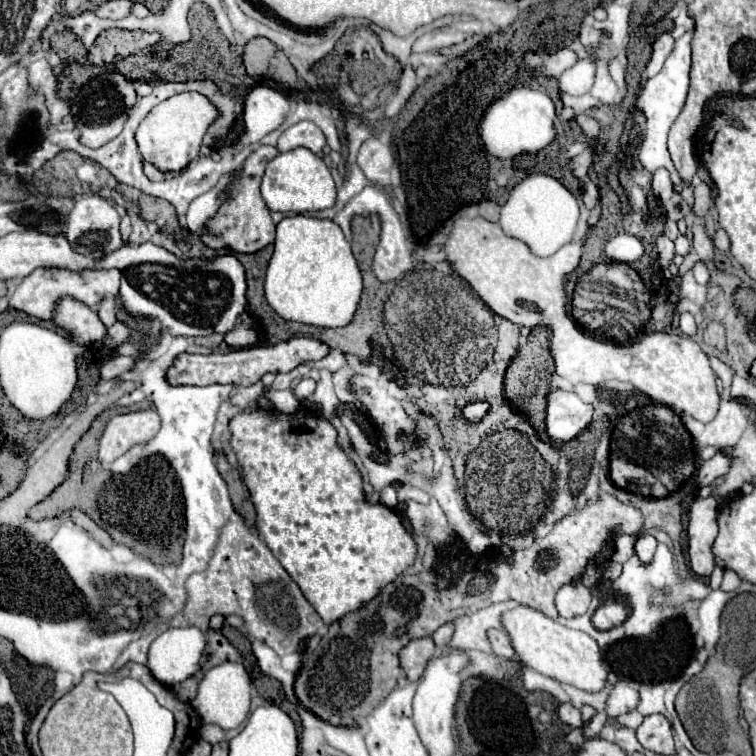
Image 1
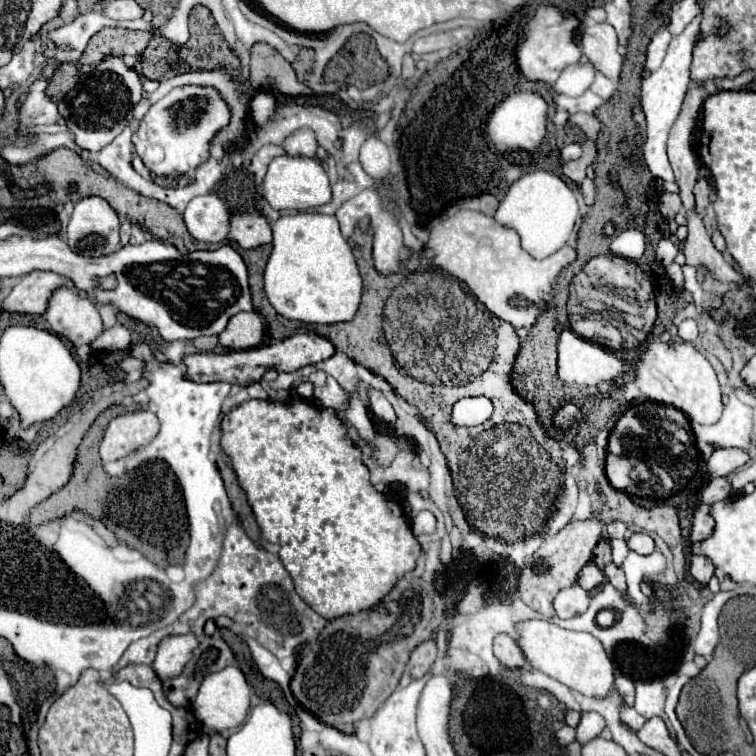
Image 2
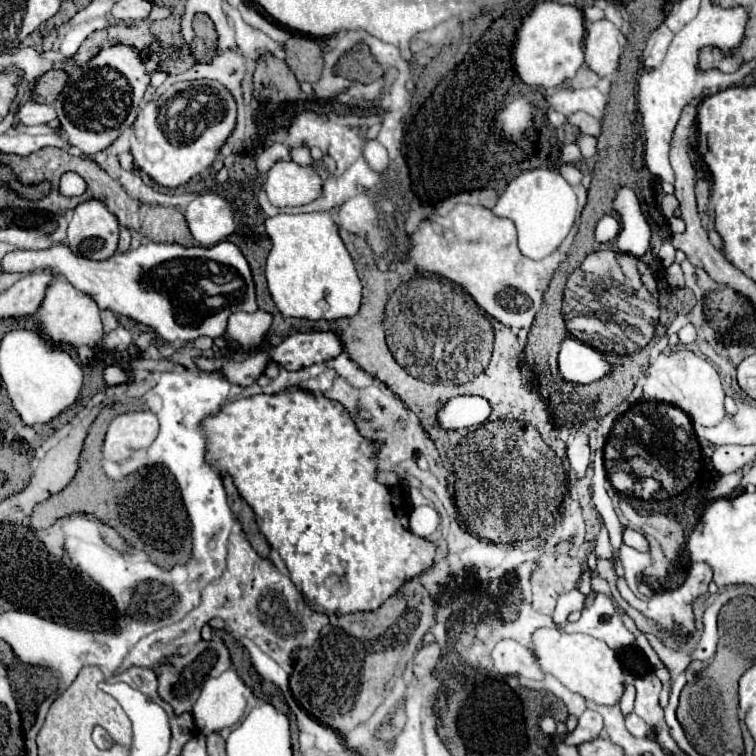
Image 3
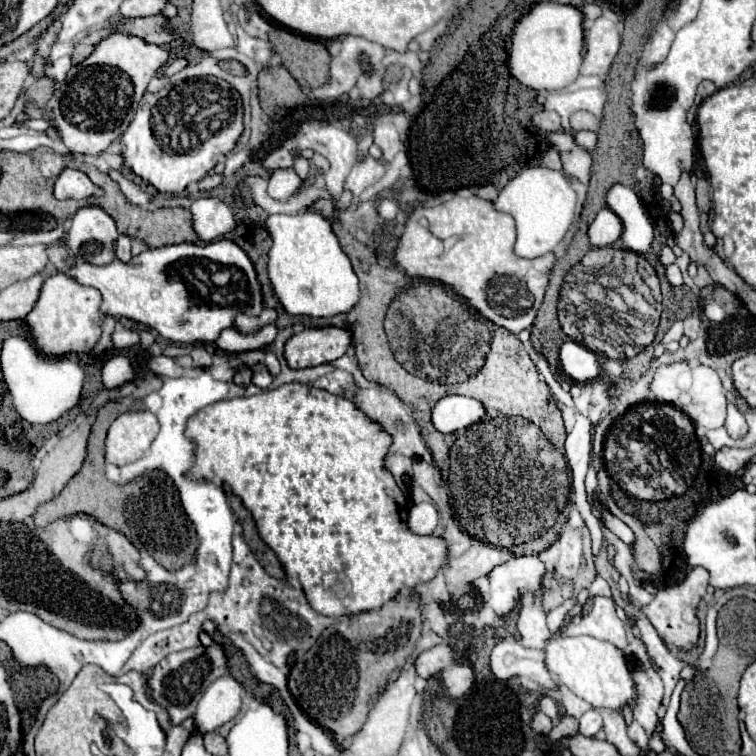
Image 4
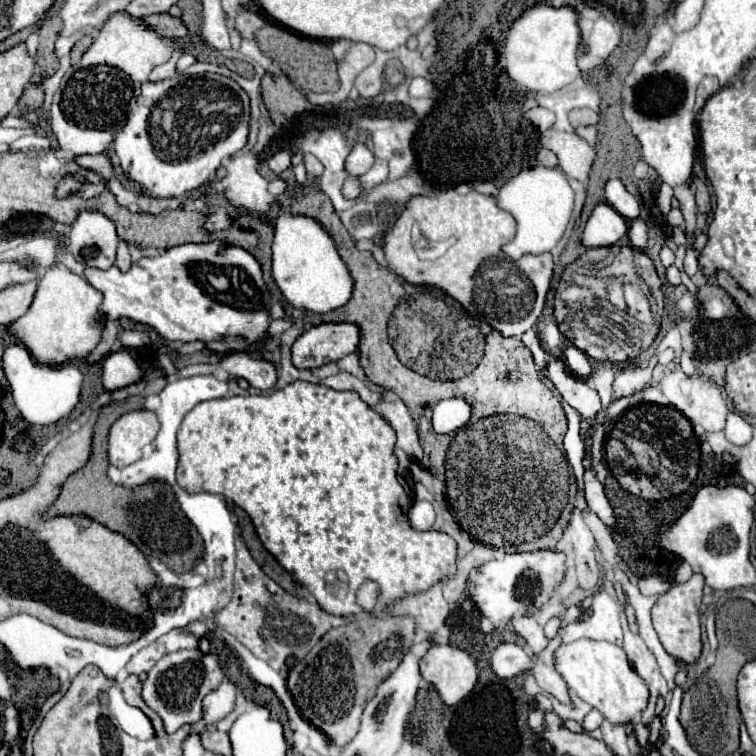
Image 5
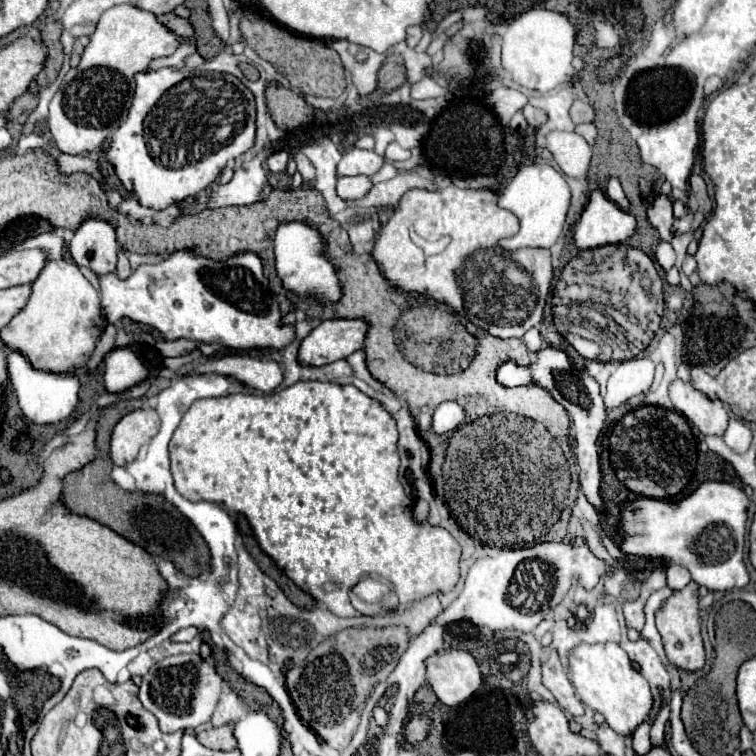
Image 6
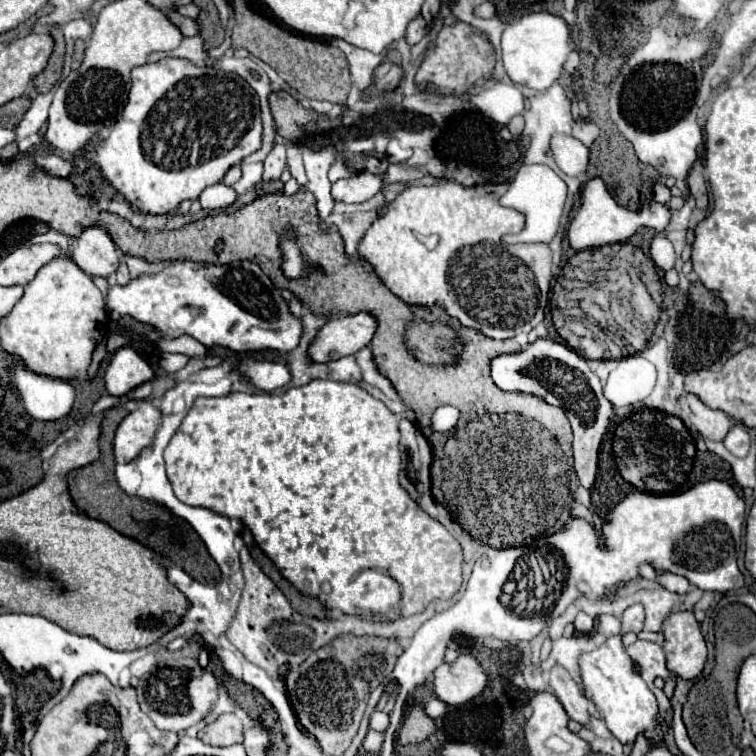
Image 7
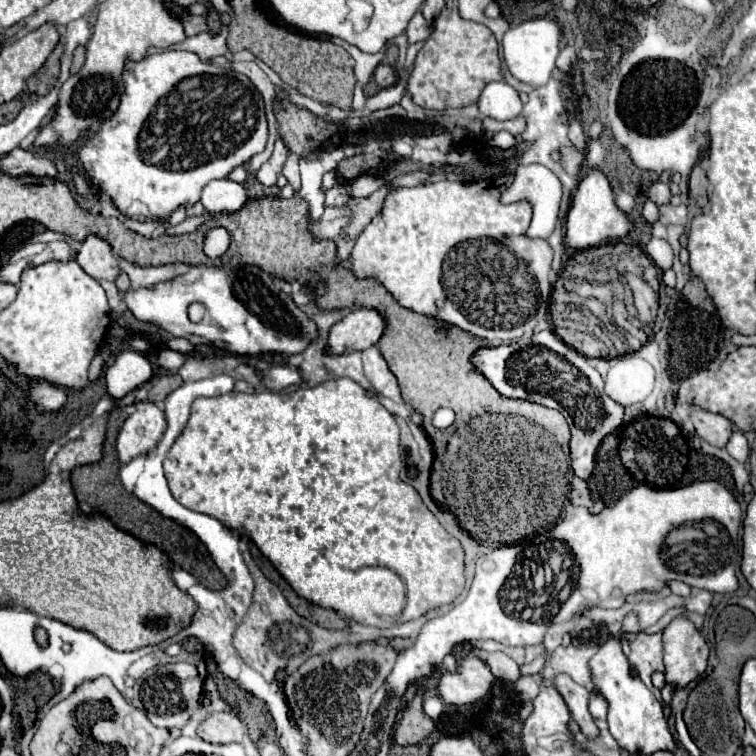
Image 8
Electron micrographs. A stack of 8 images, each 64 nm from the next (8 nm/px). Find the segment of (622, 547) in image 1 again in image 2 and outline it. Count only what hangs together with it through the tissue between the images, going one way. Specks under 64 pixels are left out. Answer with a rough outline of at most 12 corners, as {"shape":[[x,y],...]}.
{"shape":[[610,540],[612,560],[620,566],[630,548],[626,540]]}

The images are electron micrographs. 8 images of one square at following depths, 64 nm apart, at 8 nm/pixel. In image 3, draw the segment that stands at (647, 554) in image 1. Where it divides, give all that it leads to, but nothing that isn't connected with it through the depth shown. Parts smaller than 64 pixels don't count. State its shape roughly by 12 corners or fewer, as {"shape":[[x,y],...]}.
{"shape":[[624,530],[624,544],[648,550],[648,540],[640,532]]}

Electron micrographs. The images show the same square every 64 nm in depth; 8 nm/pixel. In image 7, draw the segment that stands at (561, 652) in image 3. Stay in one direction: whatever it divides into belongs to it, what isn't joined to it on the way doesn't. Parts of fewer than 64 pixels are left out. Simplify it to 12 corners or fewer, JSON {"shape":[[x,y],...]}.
{"shape":[[608,638],[578,658],[582,692],[608,730],[634,744],[662,734],[658,702]]}

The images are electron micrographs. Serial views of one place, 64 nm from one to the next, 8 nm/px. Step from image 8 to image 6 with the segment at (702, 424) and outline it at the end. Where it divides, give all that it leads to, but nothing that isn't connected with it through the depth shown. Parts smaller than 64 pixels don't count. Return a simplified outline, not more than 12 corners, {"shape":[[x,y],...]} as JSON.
{"shape":[[670,382],[676,412],[699,433],[726,432],[730,410],[690,382]]}

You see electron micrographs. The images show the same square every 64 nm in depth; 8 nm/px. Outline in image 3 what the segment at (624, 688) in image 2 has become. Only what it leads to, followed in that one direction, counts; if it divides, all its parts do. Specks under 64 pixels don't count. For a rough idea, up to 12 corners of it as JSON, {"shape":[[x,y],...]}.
{"shape":[[625,685],[620,709],[627,717],[634,708],[635,688]]}

